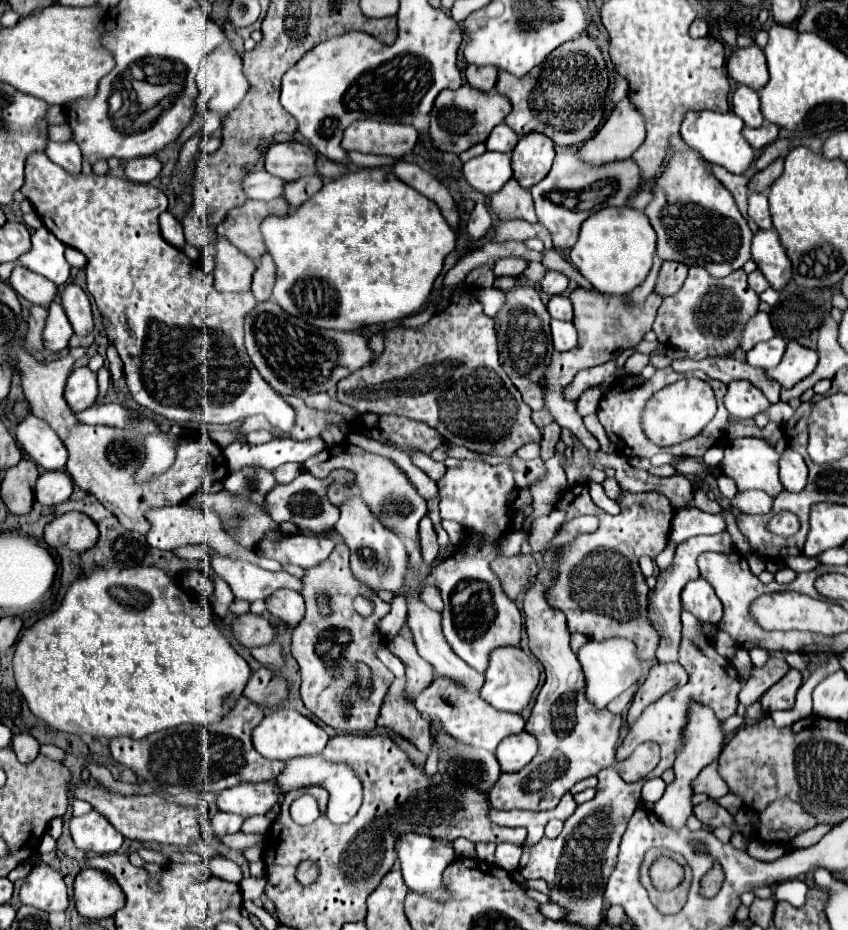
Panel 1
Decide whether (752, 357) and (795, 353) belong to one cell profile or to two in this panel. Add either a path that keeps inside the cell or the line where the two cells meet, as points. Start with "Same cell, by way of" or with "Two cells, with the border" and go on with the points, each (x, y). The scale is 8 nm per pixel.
Two cells, with the border (765, 370), (771, 369), (772, 367), (776, 367), (776, 365), (780, 363), (786, 350), (787, 342)

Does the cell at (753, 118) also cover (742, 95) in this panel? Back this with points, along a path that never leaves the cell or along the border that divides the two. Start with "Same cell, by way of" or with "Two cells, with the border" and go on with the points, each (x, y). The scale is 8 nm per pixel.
Same cell, by way of (745, 107)

